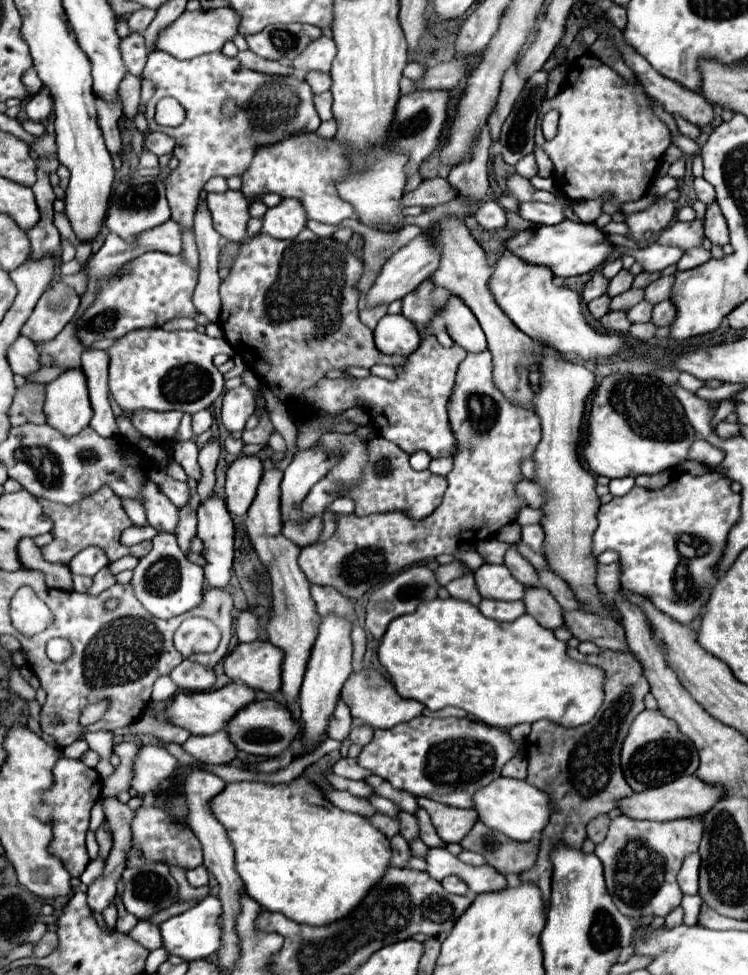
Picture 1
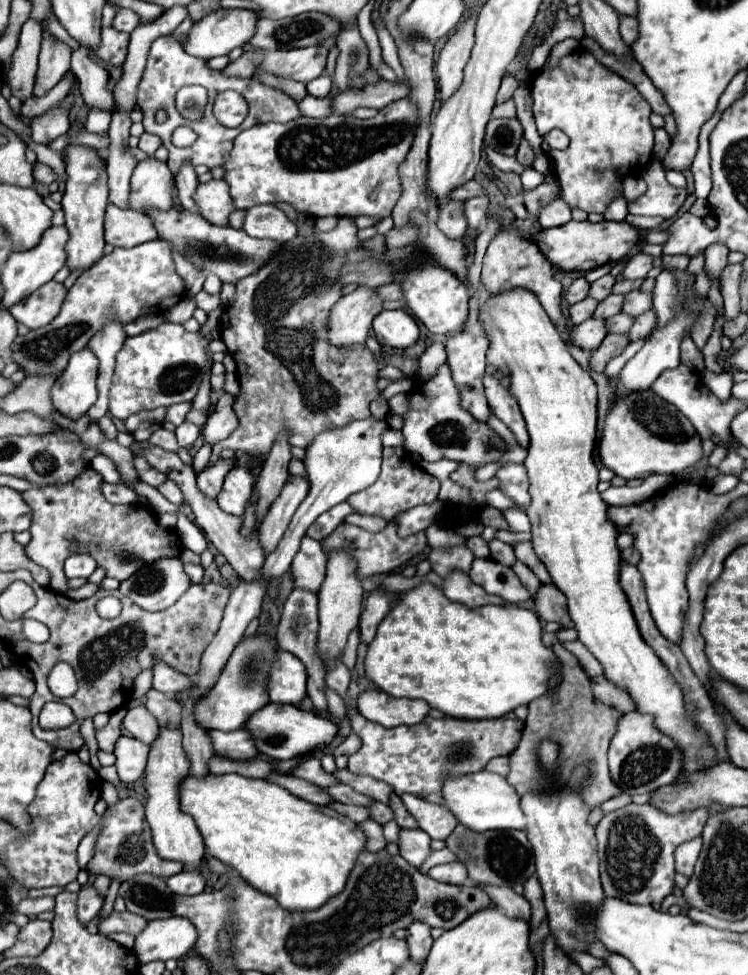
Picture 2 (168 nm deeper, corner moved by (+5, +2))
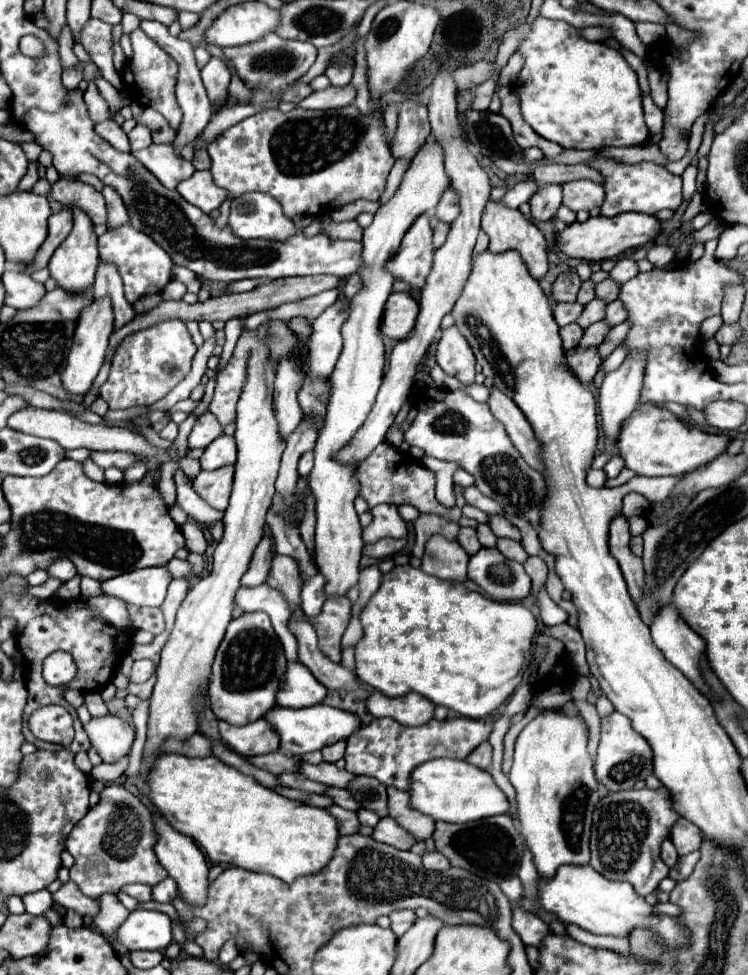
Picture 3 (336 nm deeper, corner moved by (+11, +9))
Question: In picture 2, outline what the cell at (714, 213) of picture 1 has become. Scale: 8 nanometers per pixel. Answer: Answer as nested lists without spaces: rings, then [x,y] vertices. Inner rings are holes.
[[[711,244],[705,250],[705,272],[717,280],[719,288],[721,288],[721,284],[719,284],[721,270],[727,266],[727,254],[729,254],[729,248],[723,244]]]

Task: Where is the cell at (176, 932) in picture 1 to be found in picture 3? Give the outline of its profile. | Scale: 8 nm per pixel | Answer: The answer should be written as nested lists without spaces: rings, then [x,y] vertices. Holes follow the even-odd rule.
[[[135,909],[129,913],[127,921],[119,927],[117,939],[129,949],[129,951],[163,951],[171,945],[173,921],[159,911],[147,911],[147,909]]]

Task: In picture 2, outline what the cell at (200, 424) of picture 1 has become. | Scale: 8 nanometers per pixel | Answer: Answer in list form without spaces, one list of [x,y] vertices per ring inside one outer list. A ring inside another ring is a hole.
[[[183,422],[181,426],[175,428],[175,436],[177,436],[177,442],[179,446],[183,448],[189,448],[193,446],[193,442],[197,440],[197,436],[201,434],[201,428],[195,426],[195,424],[189,424],[189,422]]]

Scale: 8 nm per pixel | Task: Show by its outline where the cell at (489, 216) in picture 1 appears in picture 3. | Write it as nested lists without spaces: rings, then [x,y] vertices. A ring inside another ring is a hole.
[[[447,189],[435,209],[435,215],[445,221],[445,223],[453,223],[459,217],[459,195],[453,189]]]

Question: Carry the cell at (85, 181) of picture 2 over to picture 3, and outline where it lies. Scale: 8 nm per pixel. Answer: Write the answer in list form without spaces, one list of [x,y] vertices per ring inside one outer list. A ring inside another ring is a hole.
[[[69,207],[71,213],[73,213],[73,229],[69,233],[69,237],[57,247],[57,251],[53,253],[51,261],[49,261],[49,271],[51,271],[51,277],[57,281],[59,287],[71,291],[71,293],[77,293],[77,291],[83,291],[87,287],[93,285],[93,279],[95,279],[95,273],[97,273],[97,267],[99,267],[99,247],[97,247],[97,235],[95,235],[95,229],[93,229],[93,223],[89,219],[89,215],[85,211],[81,211],[79,207]]]

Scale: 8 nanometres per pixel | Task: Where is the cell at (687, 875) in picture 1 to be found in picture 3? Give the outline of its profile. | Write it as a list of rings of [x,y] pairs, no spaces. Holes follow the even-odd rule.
[[[679,819],[673,827],[673,833],[671,833],[671,841],[677,849],[679,855],[685,855],[685,853],[691,853],[691,851],[697,851],[699,849],[699,843],[701,843],[701,833],[699,833],[699,827],[695,827],[691,821],[687,819]]]

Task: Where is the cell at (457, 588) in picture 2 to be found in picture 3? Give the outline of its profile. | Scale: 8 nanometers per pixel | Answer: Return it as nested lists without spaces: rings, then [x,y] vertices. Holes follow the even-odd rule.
[[[435,535],[427,541],[421,569],[443,581],[465,585],[469,581],[465,571],[465,559],[469,559],[469,555],[459,543],[451,543],[441,535]]]

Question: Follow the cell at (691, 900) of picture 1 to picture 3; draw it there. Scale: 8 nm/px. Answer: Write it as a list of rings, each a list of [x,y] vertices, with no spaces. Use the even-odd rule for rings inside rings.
[[[666,839],[661,845],[661,859],[669,868],[673,868],[679,859],[678,853],[671,841]]]

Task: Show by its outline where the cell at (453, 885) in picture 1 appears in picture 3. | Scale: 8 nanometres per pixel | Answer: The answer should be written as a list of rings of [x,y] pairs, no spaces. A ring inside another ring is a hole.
[[[431,851],[423,855],[423,867],[431,871],[447,871],[451,865],[449,865],[449,859],[443,857],[439,851]]]

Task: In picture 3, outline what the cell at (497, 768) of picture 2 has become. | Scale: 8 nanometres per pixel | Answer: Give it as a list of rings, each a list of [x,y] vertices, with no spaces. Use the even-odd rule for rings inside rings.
[[[481,743],[479,749],[475,749],[465,761],[479,767],[479,769],[489,769],[491,765],[491,755],[493,755],[493,747],[489,743]]]

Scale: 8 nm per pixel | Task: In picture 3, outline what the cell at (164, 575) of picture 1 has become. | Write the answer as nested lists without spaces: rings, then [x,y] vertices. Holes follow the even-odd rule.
[[[165,565],[145,567],[103,581],[101,591],[139,607],[159,607],[167,595],[171,579],[173,577]]]

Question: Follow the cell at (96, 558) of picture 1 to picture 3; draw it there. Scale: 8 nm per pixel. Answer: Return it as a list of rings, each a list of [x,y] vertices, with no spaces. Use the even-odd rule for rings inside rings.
[[[63,557],[63,559],[57,559],[49,569],[49,575],[55,577],[55,579],[61,579],[61,581],[69,581],[77,575],[77,569],[75,569],[75,563],[71,563],[71,559]]]

